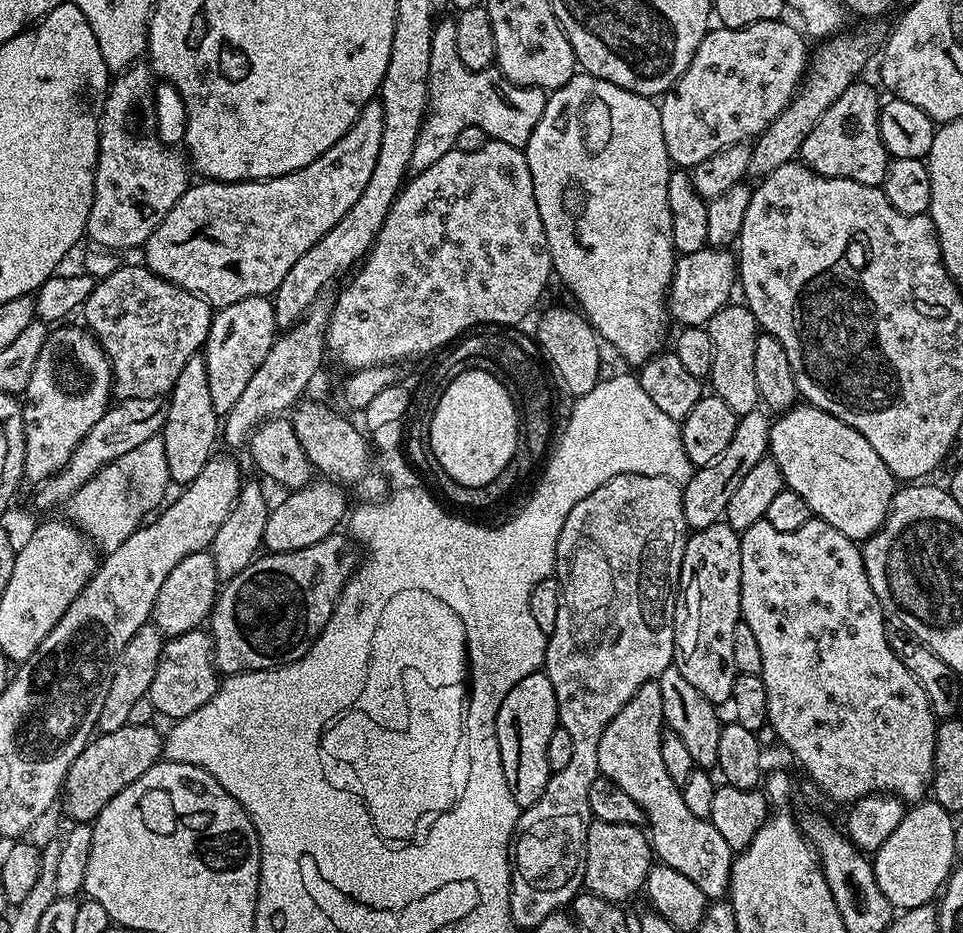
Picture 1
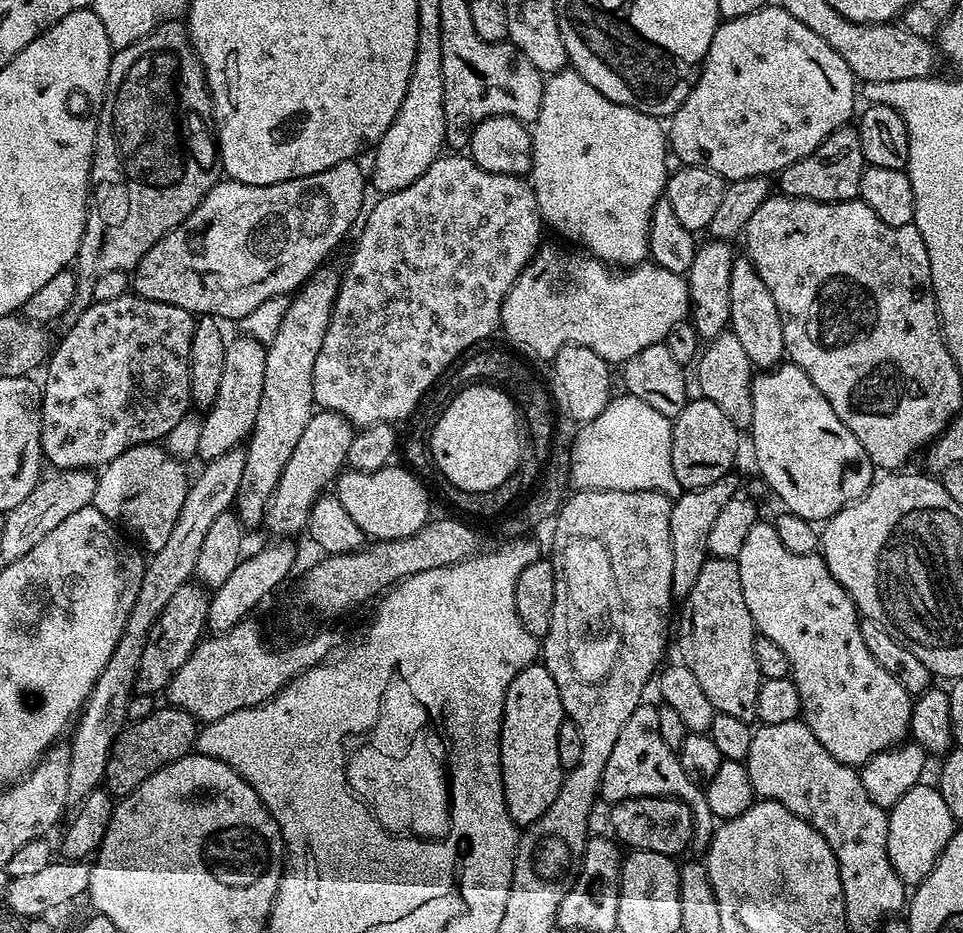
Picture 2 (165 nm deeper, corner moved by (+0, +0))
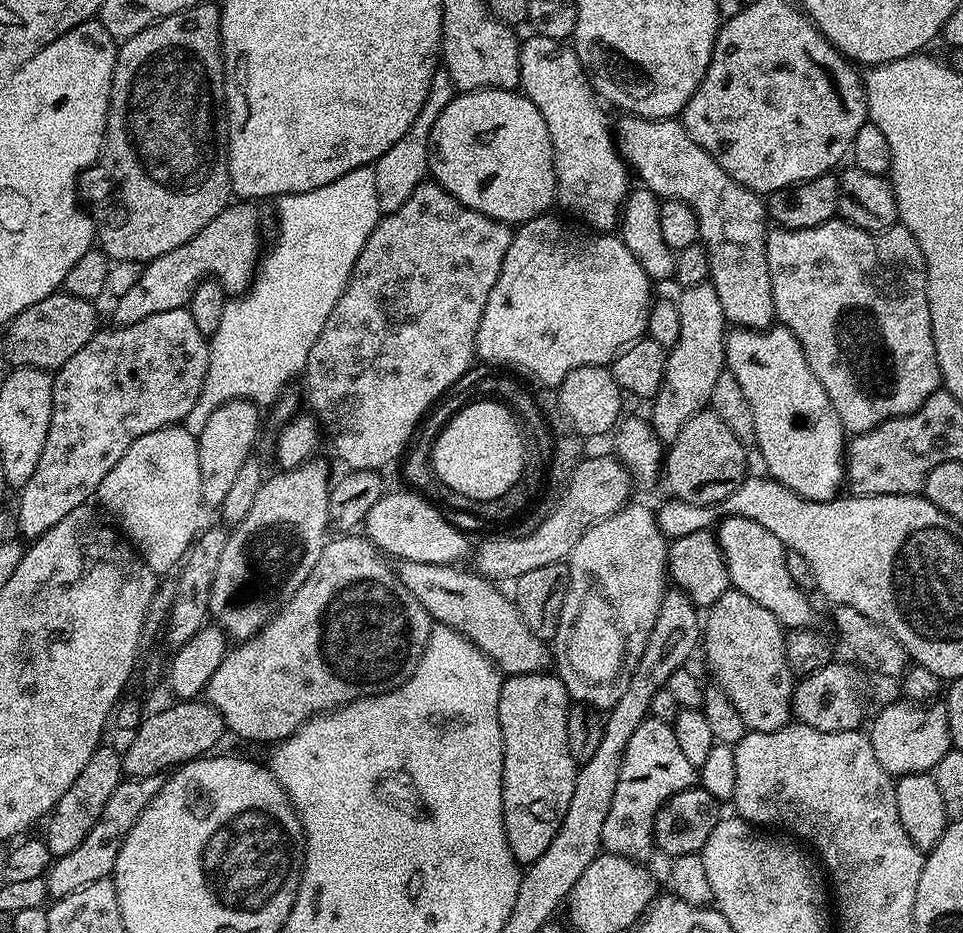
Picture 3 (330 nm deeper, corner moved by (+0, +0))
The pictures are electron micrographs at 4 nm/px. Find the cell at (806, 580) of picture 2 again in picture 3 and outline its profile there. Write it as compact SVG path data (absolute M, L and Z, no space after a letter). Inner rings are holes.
M726 516L715 529L716 540L724 552L724 561L732 579L732 587L754 598L758 606L766 606L774 618L778 618L785 629L806 628L813 623L812 604L808 601L809 593L799 588L786 570L786 549L782 541L758 526L750 518Z

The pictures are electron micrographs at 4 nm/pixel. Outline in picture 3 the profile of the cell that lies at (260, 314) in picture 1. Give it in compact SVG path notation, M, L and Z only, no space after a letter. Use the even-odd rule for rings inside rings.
M225 400L206 422L206 426L198 429L198 470L200 471L200 499L212 510L219 509L221 502L230 494L234 481L238 478L238 470L242 470L242 462L253 455L252 447L256 444L256 435L260 432L261 409L251 400Z

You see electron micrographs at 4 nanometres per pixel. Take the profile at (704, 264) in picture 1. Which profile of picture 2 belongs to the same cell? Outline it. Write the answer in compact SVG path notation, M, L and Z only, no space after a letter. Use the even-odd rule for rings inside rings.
M547 244L536 249L535 256L522 274L518 274L508 297L502 302L500 328L517 353L550 362L562 346L577 344L594 350L594 354L608 361L609 365L620 366L625 360L634 358L638 350L665 343L670 330L689 319L692 299L688 293L688 281L684 276L674 274L674 270L662 270L662 266L651 262L627 270L613 270L604 261L583 251L567 252L556 244Z

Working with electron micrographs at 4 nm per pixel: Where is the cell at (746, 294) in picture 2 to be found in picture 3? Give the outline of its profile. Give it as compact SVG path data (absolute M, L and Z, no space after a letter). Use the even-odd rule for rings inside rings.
M631 114L621 115L621 120L614 124L614 139L620 149L620 155L624 157L629 169L633 173L640 175L639 183L643 187L649 188L654 195L664 200L685 200L692 207L694 214L700 223L700 239L699 243L704 245L708 261L710 262L710 270L708 275L710 282L714 286L714 290L718 290L718 302L722 302L722 310L724 311L725 321L729 325L739 326L742 328L751 328L753 330L763 330L773 327L776 320L776 311L774 310L774 294L770 286L770 266L766 266L766 238L768 237L770 228L766 223L766 204L757 193L750 191L746 186L742 186L738 182L734 182L734 178L730 178L730 174L726 174L726 170L722 170L722 166L718 166L715 158L706 150L702 150L702 146L698 146L698 142L694 142L688 137L688 131L684 129L683 123L679 119L670 120L643 120L641 116L633 116Z

